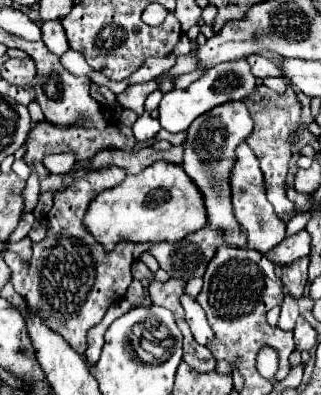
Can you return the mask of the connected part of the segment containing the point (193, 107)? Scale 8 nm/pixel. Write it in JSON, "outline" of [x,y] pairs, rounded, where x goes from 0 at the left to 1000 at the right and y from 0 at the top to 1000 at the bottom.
{"outline":[[[763,152],[676,162],[676,167],[651,172],[620,203],[595,208],[583,223],[570,223],[570,228],[545,223],[545,228],[508,238],[508,253],[495,263],[502,324],[514,324],[526,334],[570,334],[595,319],[595,309],[614,294],[626,294],[651,273],[670,273],[676,263],[695,263],[713,253],[751,253],[751,243],[763,243],[763,233],[776,233],[776,223],[788,223],[788,218],[794,218],[794,192],[782,187],[776,162]]]}

